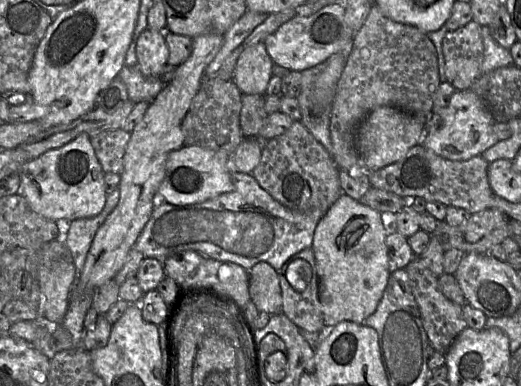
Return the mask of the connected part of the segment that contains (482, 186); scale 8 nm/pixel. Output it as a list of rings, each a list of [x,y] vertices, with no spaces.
[[[417,144],[397,162],[370,171],[368,178],[373,188],[402,197],[421,197],[427,202],[438,201],[446,207],[462,208],[475,214],[492,207],[495,194],[489,184],[488,168],[489,163],[482,155],[464,161],[453,161],[438,156],[423,144]]]

